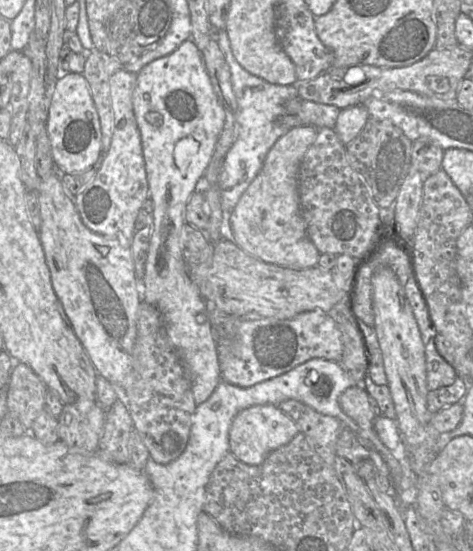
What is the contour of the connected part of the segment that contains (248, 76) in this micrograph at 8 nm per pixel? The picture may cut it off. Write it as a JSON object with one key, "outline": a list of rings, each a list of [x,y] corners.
{"outline":[[[225,29],[214,32],[214,37],[217,39],[219,47],[224,53],[225,60],[230,67],[233,90],[237,100],[234,121],[238,125],[238,133],[225,156],[219,178],[222,211],[231,212],[241,195],[261,170],[271,147],[282,135],[291,129],[277,125],[275,120],[277,117],[287,114],[285,102],[296,98],[298,93],[294,84],[279,85],[269,83],[244,69],[233,55],[230,40]]]}

